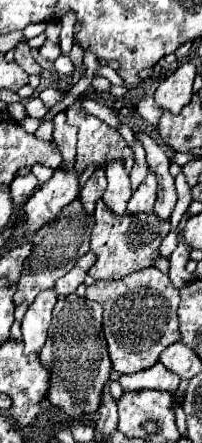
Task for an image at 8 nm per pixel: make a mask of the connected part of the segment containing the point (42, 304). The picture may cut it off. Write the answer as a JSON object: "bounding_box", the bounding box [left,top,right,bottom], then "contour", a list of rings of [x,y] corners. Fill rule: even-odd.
{"bounding_box":[21,291,57,353],"contour":[[[43,291],[33,301],[33,305],[27,309],[23,323],[21,323],[25,353],[39,353],[41,347],[45,345],[47,329],[49,329],[49,323],[51,323],[51,311],[53,311],[55,303],[57,303],[55,293]]]}

